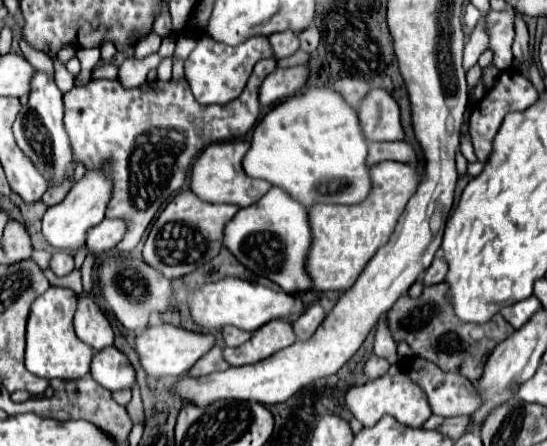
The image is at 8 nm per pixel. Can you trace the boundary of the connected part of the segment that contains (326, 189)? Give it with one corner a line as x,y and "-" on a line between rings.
309,87
275,105
253,129
243,171
251,179
263,179
281,187
305,207
317,203
355,205
371,189
365,157
367,143
355,109
331,87

